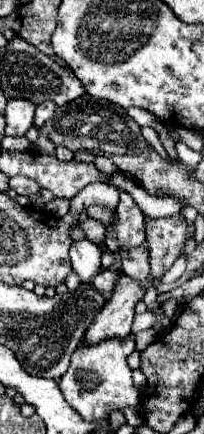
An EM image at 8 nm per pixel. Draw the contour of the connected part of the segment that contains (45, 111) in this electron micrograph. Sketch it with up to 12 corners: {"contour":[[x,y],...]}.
{"contour":[[43,101],[35,111],[35,127],[41,127],[57,105]]}

